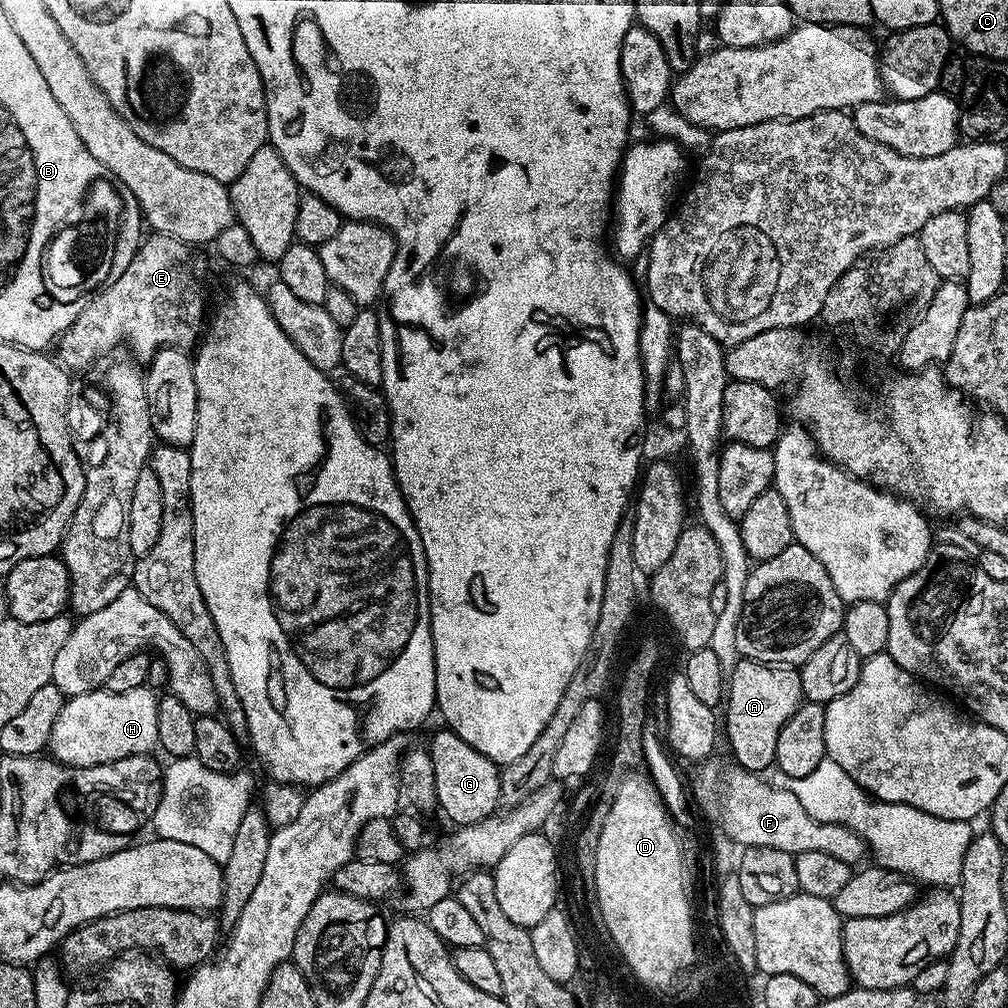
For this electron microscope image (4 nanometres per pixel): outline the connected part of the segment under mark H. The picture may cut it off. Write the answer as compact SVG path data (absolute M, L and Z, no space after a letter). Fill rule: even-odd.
M145 686L125 692L97 690L67 697L62 706L62 714L58 714L58 722L54 722L54 730L50 734L47 751L51 759L59 760L70 768L89 768L122 758L155 753L158 748L158 696L150 689Z

